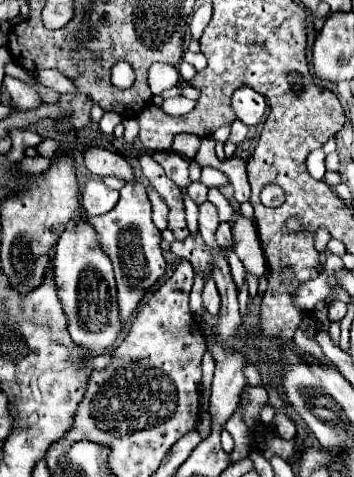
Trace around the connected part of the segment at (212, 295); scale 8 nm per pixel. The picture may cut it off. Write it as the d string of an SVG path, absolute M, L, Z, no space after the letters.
M208 278L206 284L204 284L202 300L204 300L204 308L206 308L206 312L210 312L210 314L218 314L218 310L220 310L220 296L218 296L218 290L216 290L216 284L214 284L212 278Z

